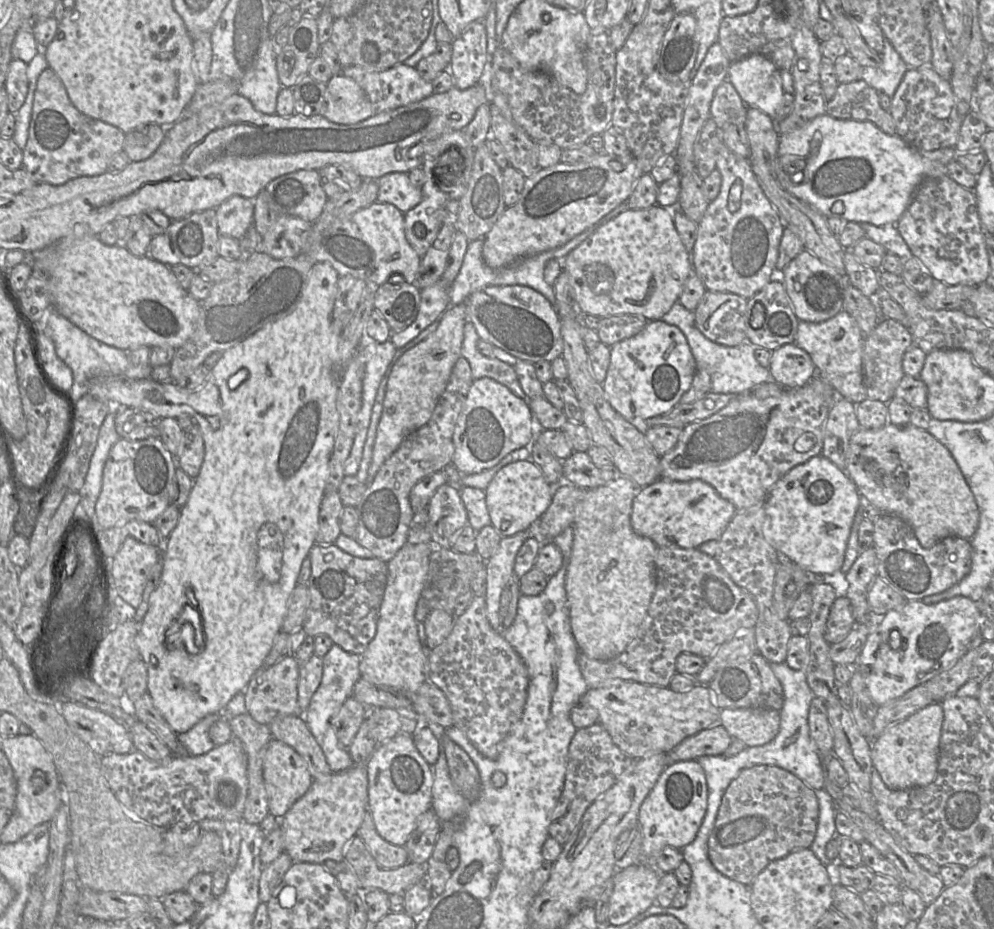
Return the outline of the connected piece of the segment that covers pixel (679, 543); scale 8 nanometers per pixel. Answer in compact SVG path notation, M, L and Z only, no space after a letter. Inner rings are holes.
M658 478L638 490L630 516L633 530L651 539L656 546L697 548L710 540L719 540L736 512L735 506L722 498L702 480L685 482Z

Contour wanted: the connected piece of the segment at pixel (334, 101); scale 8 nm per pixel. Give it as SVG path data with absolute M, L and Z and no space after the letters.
M339 73L326 84L322 115L329 121L351 125L375 114L367 94L352 78Z

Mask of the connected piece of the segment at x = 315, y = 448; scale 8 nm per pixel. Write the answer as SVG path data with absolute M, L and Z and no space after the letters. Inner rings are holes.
M317 262L314 264L314 266L311 268L309 277L308 277L308 283L307 286L305 287L303 294L301 296L300 301L298 302L295 310L275 321L270 324L267 324L263 328L259 329L255 333L253 333L251 336L247 337L245 340L242 342L236 344L235 346L225 350L219 360L216 362L216 364L213 366L213 368L210 371L209 376L207 377L205 383L199 387L196 390L187 390L183 387L178 386L175 382L172 380L167 380L164 382L157 382L152 380L151 378L144 378L144 379L127 379L125 377L99 377L99 378L94 378L89 381L89 383L86 386L86 392L91 394L93 397L101 400L101 401L109 401L112 404L114 404L114 407L129 407L129 408L139 408L142 410L149 411L153 413L154 415L165 418L165 417L172 417L172 418L177 418L181 414L188 414L189 416L193 417L199 428L200 432L202 435L202 438L204 440L204 460L199 472L199 475L197 478L194 479L193 482L193 487L190 492L189 498L186 502L186 504L180 509L180 518L178 521L177 526L174 528L174 530L171 532L171 534L165 539L162 545L162 571L161 571L161 578L159 581L159 584L157 588L152 592L150 595L149 599L149 607L148 611L142 620L141 623L138 624L138 632L135 637L135 644L136 647L138 648L139 651L139 656L142 659L142 661L146 665L147 669L147 693L150 695L154 707L158 710L160 715L165 719L165 721L168 723L168 725L171 727L171 729L176 733L176 734L181 734L185 733L188 730L190 730L196 723L198 723L202 718L209 714L216 714L216 713L222 713L228 704L228 702L232 699L234 695L236 695L239 692L243 692L245 688L247 687L250 679L253 677L253 675L259 671L262 666L263 662L266 658L266 656L269 654L273 642L275 639L275 636L281 632L281 626L283 623L283 620L286 616L287 609L288 609L288 600L290 598L291 593L293 592L294 588L297 586L297 578L302 566L302 562L304 559L309 556L309 552L313 545L316 543L316 535L318 532L318 524L319 524L319 513L320 513L320 506L323 500L323 497L325 495L325 486L326 482L329 476L329 460L331 453L334 448L334 442L335 442L335 437L337 434L337 429L338 429L338 421L339 421L339 413L337 409L337 396L338 396L338 390L339 390L339 380L336 377L336 369L338 368L338 344L339 344L339 339L340 336L335 332L335 328L333 327L332 324L332 312L333 312L333 307L334 307L334 302L335 302L335 297L337 294L337 282L338 282L339 274L335 270L335 268L332 266L331 263L329 262ZM240 369L246 369L249 374L248 378L241 384L239 385L236 389L231 390L228 388L228 379L236 374ZM186 605L190 605L194 609L196 609L201 617L202 621L202 630L203 630L203 638L202 638L202 649L199 650L198 653L191 654L186 650L185 644L187 644L187 639L186 636L183 636L181 633L182 627L179 632L169 634L168 635L168 630L171 629L173 624L177 622L178 618L180 617L184 607Z

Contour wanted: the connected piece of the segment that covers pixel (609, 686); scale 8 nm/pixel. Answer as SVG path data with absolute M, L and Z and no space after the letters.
M619 678L608 680L599 687L589 688L582 696L580 704L588 705L598 711L598 722L608 731L614 743L634 759L670 752L685 738L719 724L721 711L707 685L695 684L685 692L674 692L670 687L641 684Z

